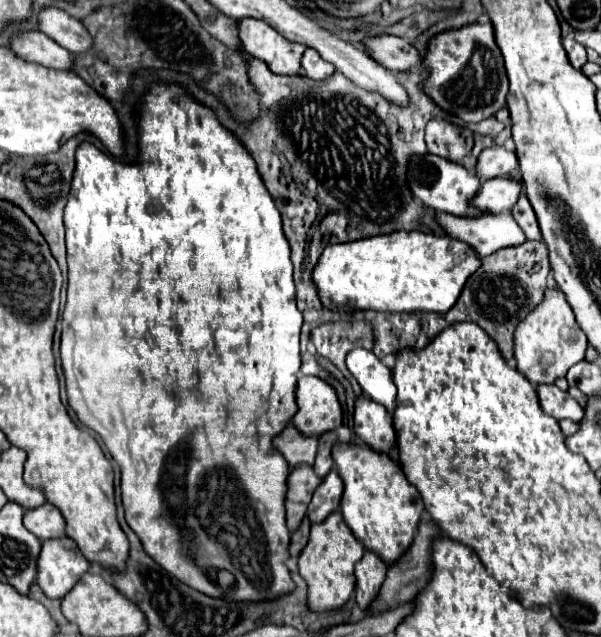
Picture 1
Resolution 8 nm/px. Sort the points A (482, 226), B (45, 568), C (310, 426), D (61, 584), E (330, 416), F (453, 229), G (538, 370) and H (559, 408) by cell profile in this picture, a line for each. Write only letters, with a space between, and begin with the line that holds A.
A F
B D
C E
G
H

